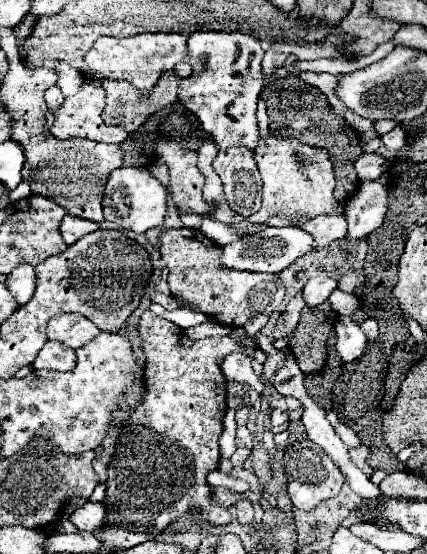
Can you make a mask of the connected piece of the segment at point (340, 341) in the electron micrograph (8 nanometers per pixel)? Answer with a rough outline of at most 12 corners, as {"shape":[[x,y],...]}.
{"shape":[[339,316],[335,350],[343,362],[357,360],[367,336],[349,316]]}

